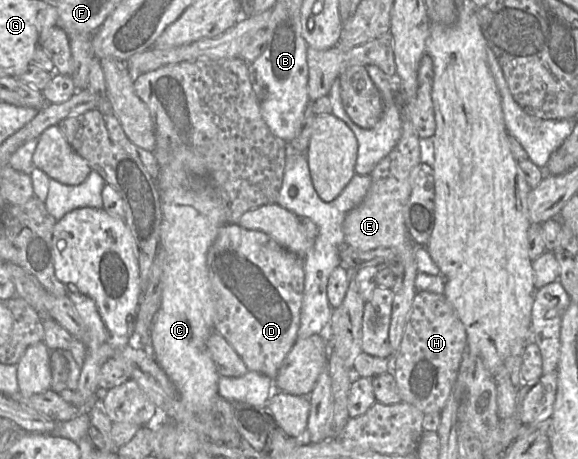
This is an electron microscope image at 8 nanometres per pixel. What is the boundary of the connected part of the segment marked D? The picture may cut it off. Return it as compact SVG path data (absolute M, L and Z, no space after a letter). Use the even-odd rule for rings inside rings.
M224 224L208 250L207 267L215 305L214 331L220 333L234 348L248 371L275 378L297 340L304 291L302 257L262 231L245 229L238 224Z

